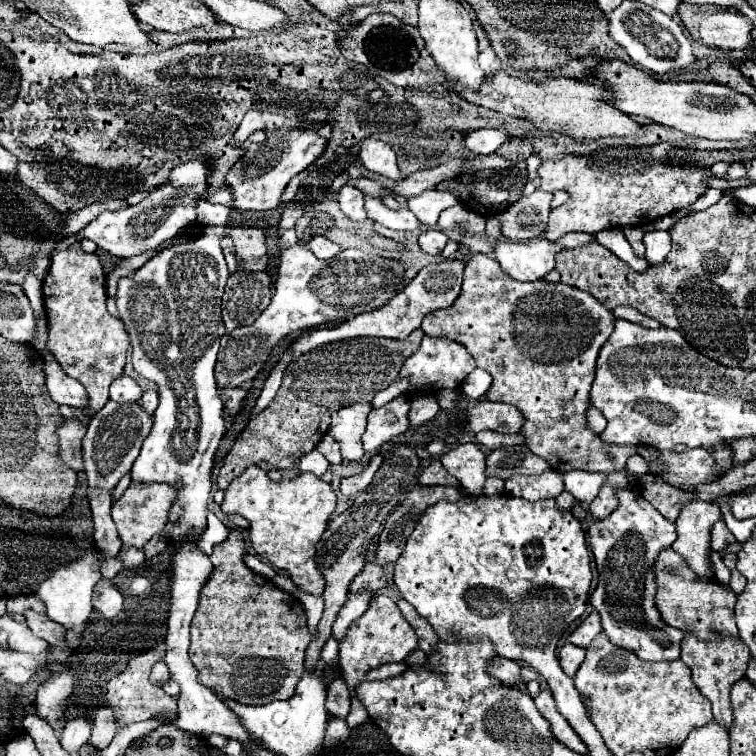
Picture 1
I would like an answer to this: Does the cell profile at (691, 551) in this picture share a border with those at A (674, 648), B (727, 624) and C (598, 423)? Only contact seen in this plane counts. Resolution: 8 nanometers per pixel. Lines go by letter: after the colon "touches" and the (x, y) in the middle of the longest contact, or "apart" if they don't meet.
A: touches (675, 534)
B: touches (690, 567)
C: apart

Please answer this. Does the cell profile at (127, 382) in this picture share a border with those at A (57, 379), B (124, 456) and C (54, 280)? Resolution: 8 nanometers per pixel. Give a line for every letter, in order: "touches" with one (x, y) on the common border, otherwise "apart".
A: apart
B: touches (123, 402)
C: touches (112, 382)

